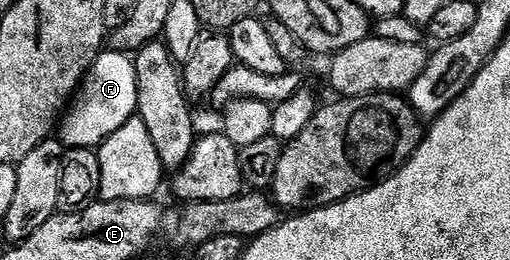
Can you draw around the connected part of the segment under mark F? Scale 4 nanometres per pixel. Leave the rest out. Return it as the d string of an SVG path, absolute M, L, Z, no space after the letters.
M107 49L92 64L63 114L60 141L66 148L97 148L108 136L112 136L112 132L116 132L128 119L135 117L137 109L138 89L133 57L127 56L121 50Z

